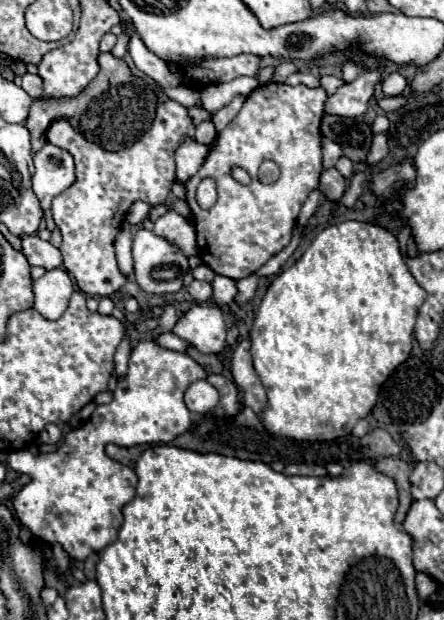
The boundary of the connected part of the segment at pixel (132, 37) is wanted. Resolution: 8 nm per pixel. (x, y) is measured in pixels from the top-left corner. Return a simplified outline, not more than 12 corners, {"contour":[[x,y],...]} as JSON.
{"contour":[[120,17],[128,53],[142,73],[162,87],[180,85],[180,75],[146,49],[130,21]]}

